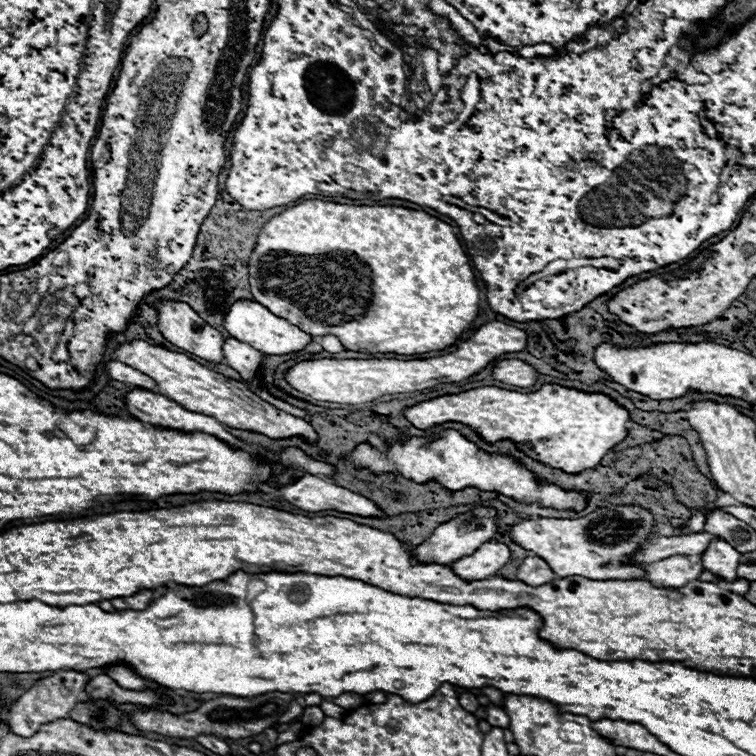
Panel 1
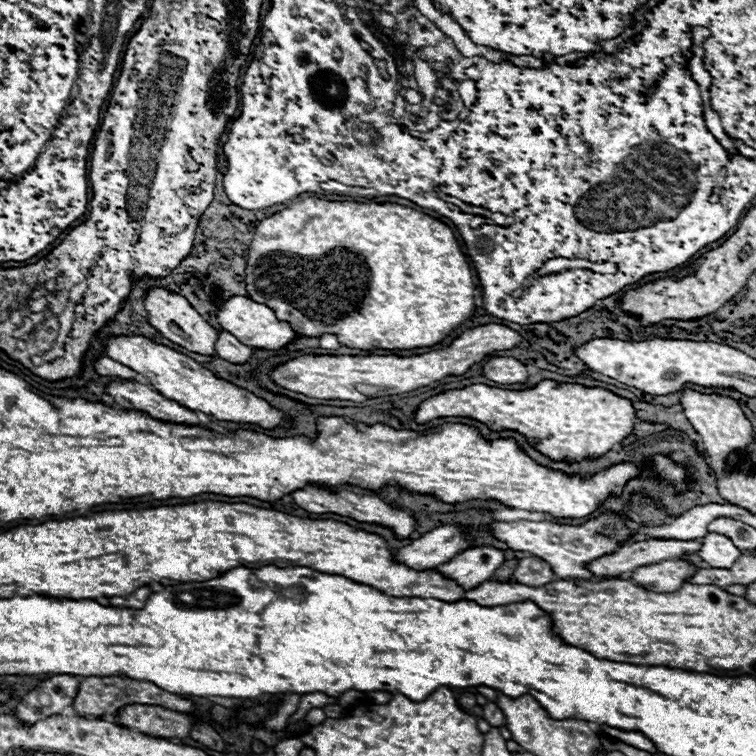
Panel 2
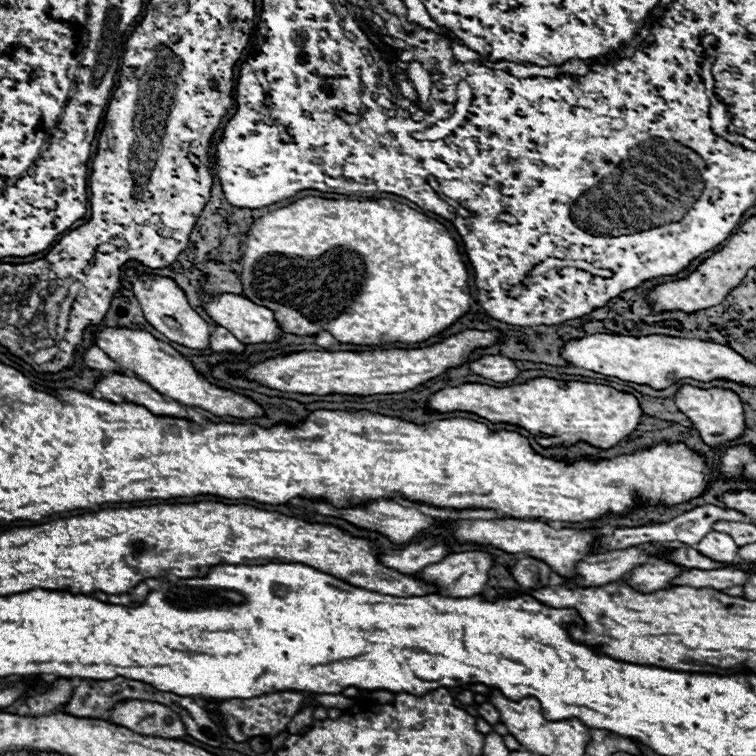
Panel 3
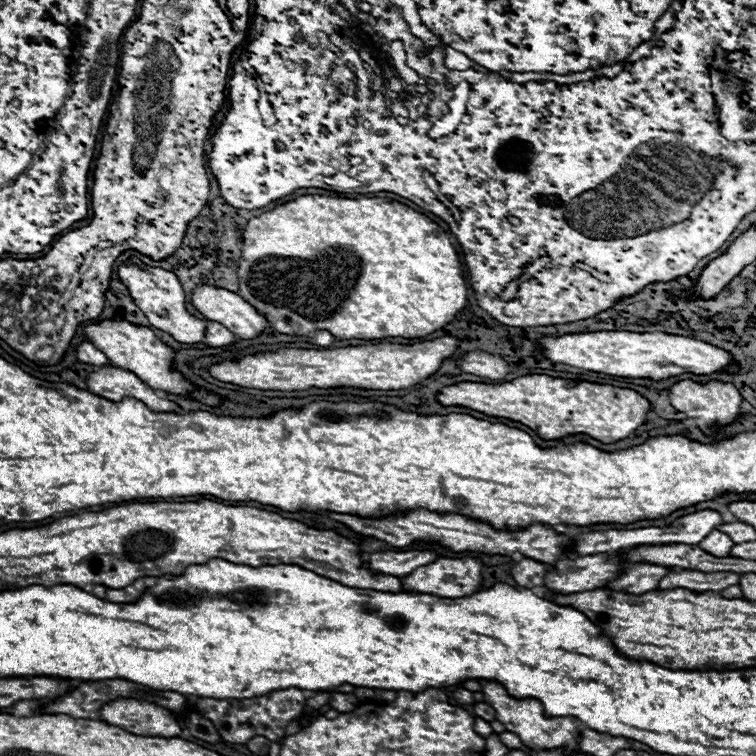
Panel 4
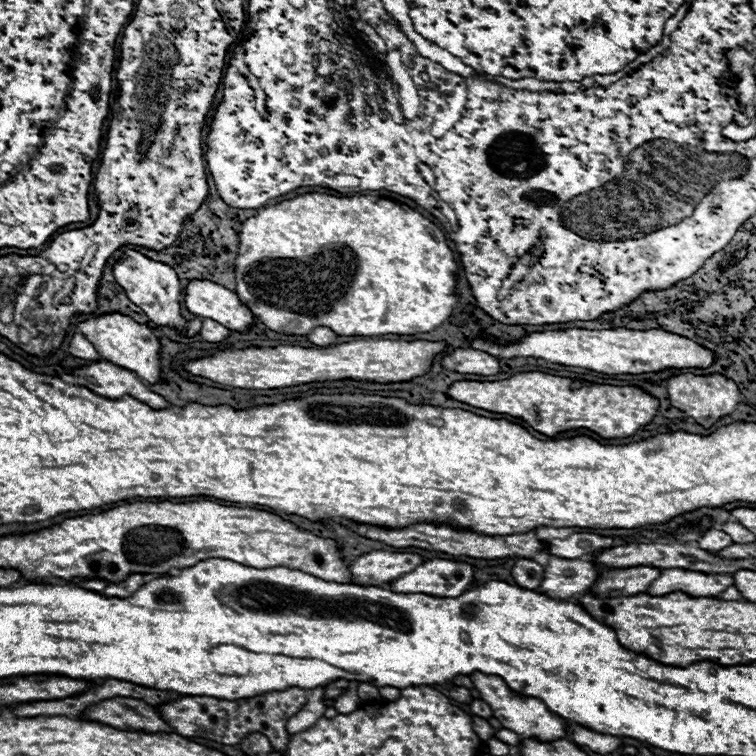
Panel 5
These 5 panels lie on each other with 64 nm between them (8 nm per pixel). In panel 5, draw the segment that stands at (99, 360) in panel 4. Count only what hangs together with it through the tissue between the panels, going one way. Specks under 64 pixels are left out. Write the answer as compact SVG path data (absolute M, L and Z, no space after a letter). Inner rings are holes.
M78 332L72 334L72 340L68 344L68 352L72 356L78 356L78 358L84 358L84 360L100 360L102 356L96 352L96 348Z

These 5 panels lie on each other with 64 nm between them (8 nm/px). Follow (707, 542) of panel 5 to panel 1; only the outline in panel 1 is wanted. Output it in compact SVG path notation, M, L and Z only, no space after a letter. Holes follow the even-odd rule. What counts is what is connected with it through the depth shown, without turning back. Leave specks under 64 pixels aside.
M714 538L708 548L702 552L702 564L714 572L720 574L726 582L736 580L736 566L740 562L740 552L732 548L724 538Z

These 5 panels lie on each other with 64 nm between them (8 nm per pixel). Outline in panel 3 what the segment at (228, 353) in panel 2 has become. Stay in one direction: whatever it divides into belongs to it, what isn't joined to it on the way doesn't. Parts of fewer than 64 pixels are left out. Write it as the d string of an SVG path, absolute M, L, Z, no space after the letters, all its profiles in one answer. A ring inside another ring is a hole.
M214 326L210 332L210 348L214 352L242 352L244 344L240 344L224 326Z

